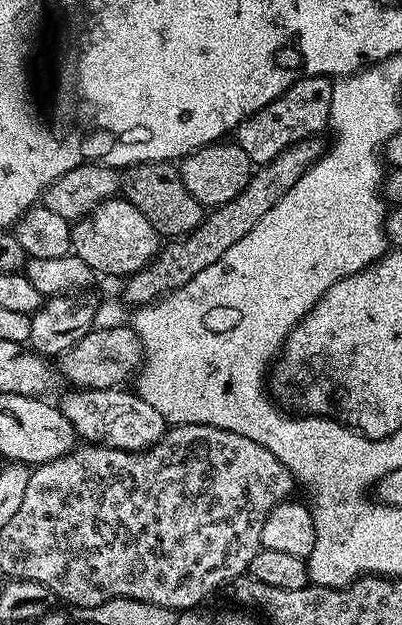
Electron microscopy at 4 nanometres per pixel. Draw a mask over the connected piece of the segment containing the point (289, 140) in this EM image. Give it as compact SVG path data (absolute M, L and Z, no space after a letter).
M309 76L297 80L277 100L265 104L261 112L249 116L233 132L233 141L249 156L249 160L261 167L272 162L285 148L297 144L306 138L322 135L328 129L333 104L332 79L321 76Z

